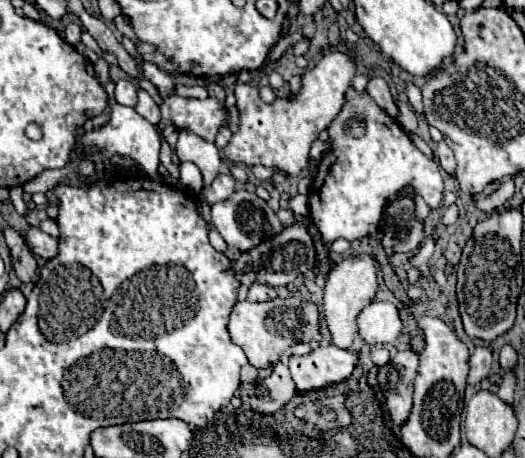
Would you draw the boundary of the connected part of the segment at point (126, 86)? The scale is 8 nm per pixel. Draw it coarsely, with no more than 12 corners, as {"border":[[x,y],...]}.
{"border":[[133,80],[115,82],[113,96],[123,106],[137,104]]}

